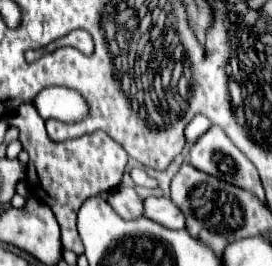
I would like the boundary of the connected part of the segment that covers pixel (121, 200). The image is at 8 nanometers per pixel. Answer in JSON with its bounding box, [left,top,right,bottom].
[106,183,142,219]

